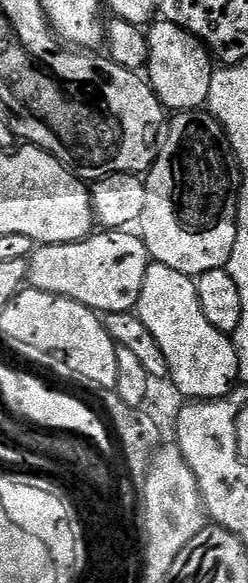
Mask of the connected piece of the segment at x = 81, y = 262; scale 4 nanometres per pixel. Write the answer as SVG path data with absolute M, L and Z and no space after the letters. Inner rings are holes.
M100 230L87 240L70 242L69 244L42 244L33 247L28 261L27 283L38 290L46 290L46 294L58 294L62 298L70 298L82 306L92 309L97 314L109 312L133 311L142 294L142 278L146 278L146 270L150 257L143 240L132 230Z

